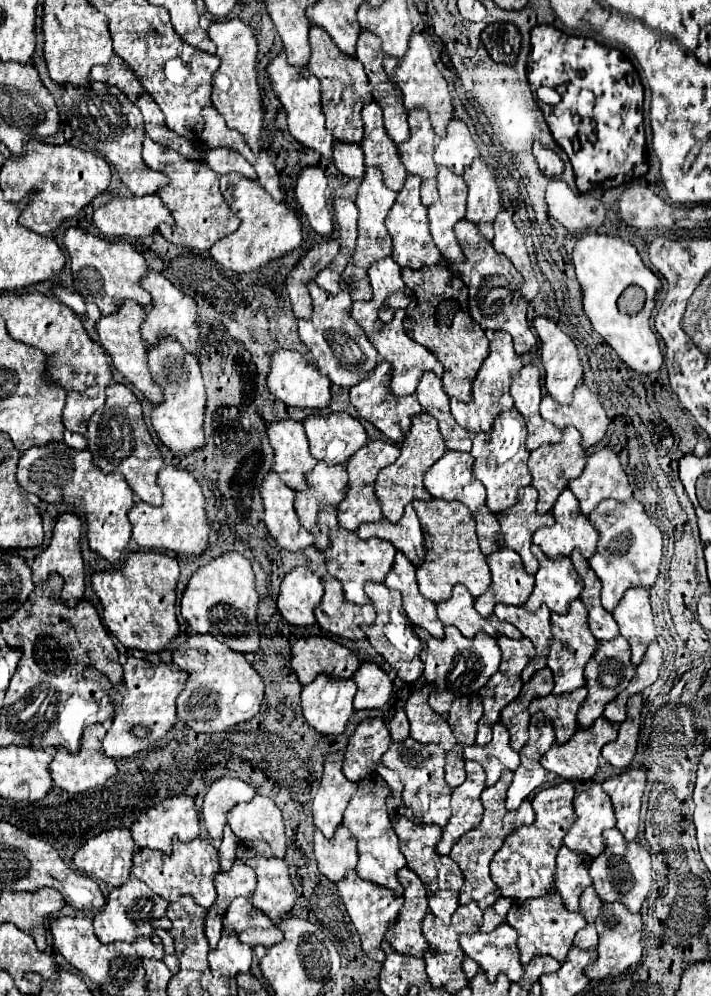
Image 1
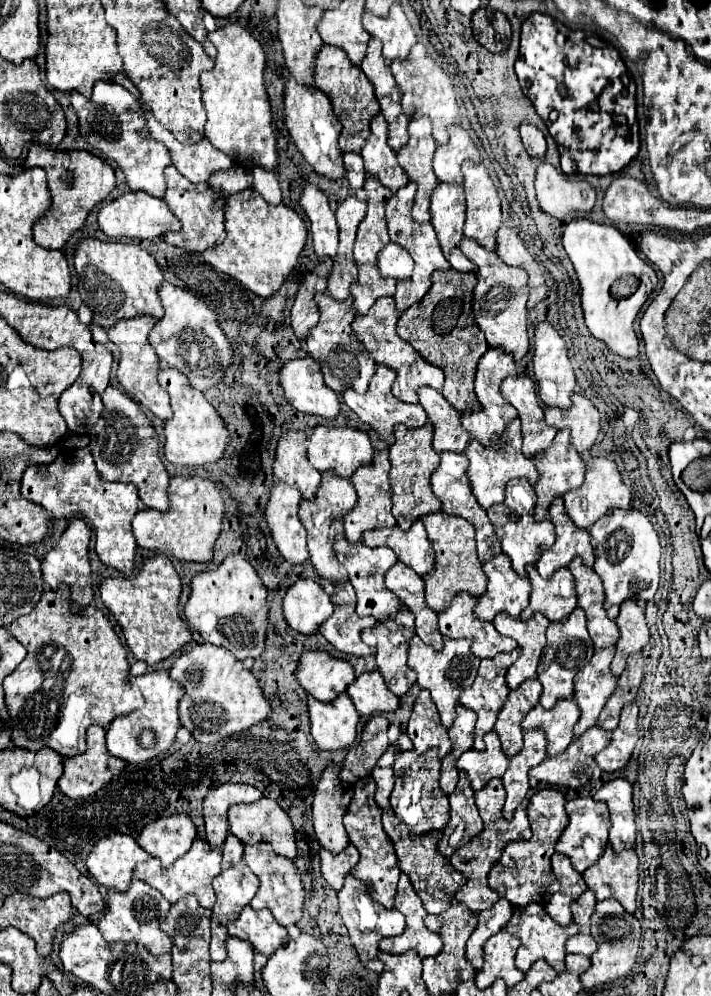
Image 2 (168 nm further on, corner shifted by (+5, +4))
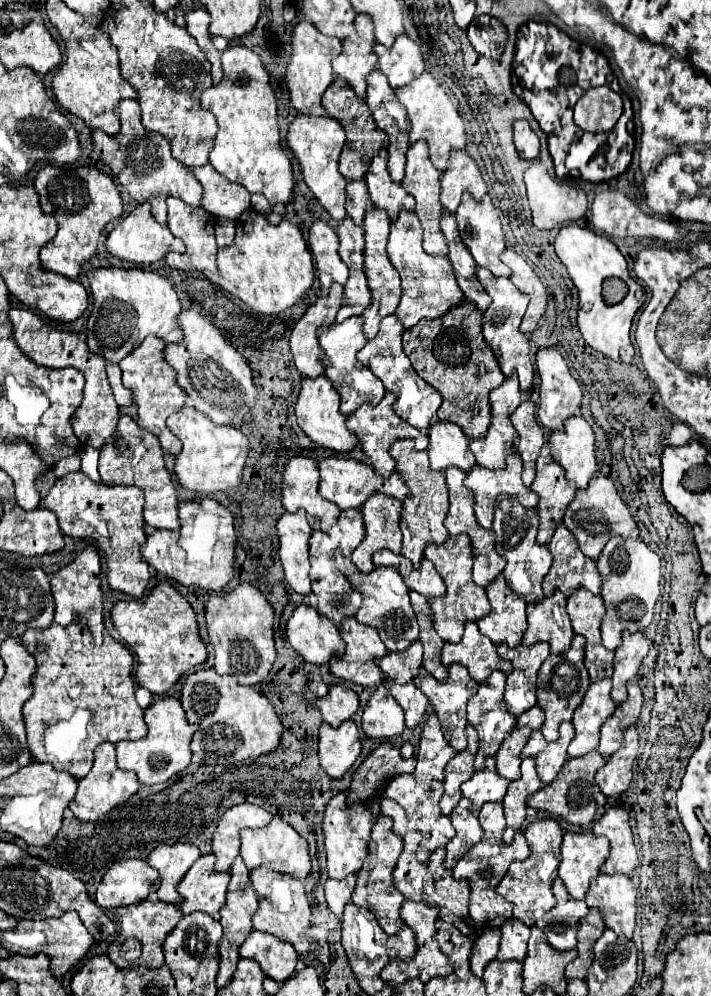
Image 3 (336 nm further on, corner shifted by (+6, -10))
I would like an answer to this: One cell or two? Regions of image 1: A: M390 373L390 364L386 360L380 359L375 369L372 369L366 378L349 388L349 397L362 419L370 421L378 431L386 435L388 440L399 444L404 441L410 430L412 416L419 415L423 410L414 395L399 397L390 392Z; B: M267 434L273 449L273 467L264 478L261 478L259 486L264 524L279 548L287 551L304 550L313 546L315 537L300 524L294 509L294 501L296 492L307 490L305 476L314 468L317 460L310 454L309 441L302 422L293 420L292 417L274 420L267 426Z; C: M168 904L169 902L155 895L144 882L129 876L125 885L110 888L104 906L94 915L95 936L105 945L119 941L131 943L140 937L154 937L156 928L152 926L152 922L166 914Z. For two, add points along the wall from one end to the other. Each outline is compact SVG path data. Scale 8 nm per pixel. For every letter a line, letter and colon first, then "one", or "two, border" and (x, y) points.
A: one
B: two, border (272, 470), (283, 482), (295, 492)
C: one

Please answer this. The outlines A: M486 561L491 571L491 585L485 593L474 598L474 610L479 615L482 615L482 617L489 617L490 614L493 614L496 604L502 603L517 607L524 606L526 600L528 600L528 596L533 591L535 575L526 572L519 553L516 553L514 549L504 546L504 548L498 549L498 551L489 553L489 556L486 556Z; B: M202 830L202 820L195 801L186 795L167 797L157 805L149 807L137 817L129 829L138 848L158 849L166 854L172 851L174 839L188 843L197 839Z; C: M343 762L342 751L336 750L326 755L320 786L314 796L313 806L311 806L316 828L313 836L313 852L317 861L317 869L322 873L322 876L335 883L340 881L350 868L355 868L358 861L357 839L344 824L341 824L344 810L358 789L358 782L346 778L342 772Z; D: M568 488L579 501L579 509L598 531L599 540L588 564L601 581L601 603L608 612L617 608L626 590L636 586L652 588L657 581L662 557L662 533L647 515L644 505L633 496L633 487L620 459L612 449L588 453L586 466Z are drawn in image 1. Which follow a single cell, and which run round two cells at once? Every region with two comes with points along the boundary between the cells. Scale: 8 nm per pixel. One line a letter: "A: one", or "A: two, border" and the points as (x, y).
A: one
B: one
C: two, border (340, 824), (335, 828), (333, 834), (328, 837), (316, 829)
D: two, border (632, 495), (629, 499), (623, 500), (603, 499), (588, 516)

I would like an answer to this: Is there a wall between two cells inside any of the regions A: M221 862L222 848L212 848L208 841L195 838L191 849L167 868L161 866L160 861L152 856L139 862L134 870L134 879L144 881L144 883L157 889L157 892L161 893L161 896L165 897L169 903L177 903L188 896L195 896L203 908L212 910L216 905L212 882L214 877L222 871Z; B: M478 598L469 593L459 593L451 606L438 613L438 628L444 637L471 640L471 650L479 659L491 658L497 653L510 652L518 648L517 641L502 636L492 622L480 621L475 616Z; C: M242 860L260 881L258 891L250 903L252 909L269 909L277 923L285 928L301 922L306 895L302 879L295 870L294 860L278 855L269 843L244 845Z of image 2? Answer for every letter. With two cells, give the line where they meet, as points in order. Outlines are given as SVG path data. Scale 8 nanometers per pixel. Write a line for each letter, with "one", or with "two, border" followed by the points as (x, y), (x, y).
A: one
B: one
C: one

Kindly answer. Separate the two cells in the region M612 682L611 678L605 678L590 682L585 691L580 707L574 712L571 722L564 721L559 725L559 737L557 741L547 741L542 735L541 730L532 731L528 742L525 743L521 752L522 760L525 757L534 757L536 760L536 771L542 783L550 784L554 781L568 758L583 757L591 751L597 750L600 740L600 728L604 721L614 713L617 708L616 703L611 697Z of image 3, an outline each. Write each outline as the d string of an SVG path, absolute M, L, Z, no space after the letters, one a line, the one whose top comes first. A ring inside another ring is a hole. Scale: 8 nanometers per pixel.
M611 678L590 682L582 703L571 720L575 736L568 746L568 758L583 757L597 750L600 728L617 708L611 697L611 689Z
M569 721L559 725L559 737L557 741L547 741L541 730L532 731L528 742L521 752L522 760L525 757L534 757L536 771L542 783L550 784L560 772L568 759L568 746L575 736L575 727Z

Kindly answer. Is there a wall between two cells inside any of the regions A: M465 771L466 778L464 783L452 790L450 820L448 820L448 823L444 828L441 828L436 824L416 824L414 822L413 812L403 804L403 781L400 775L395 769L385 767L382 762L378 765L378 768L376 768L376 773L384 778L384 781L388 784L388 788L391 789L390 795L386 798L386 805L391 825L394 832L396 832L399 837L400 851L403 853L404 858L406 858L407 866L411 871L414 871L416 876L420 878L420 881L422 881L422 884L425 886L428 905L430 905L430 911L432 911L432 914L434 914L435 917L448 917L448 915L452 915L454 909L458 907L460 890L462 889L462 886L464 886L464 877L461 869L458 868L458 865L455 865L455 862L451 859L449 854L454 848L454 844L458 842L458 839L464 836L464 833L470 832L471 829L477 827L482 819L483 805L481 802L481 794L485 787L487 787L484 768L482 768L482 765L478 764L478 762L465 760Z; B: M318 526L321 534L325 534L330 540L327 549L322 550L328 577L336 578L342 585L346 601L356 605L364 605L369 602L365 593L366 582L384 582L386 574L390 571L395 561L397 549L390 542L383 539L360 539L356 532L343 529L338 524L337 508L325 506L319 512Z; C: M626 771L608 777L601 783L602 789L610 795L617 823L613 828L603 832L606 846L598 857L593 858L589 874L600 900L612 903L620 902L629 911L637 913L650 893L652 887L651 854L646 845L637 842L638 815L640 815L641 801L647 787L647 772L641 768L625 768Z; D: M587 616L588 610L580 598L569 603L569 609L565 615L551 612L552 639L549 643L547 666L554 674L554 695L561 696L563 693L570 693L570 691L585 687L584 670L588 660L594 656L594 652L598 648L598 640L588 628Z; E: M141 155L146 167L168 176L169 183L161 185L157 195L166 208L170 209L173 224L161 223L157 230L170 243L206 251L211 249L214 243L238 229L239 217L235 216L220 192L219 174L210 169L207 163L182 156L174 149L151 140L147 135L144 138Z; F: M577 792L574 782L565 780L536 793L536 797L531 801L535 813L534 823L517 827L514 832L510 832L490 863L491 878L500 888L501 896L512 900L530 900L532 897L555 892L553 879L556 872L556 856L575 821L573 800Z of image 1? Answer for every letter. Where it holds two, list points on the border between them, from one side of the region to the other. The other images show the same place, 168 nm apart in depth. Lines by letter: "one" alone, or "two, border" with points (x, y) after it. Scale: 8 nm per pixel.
A: two, border (442, 828), (441, 836), (435, 844), (435, 849), (439, 854), (448, 856)
B: one
C: two, border (614, 826), (627, 840), (635, 840)
D: one
E: one
F: one

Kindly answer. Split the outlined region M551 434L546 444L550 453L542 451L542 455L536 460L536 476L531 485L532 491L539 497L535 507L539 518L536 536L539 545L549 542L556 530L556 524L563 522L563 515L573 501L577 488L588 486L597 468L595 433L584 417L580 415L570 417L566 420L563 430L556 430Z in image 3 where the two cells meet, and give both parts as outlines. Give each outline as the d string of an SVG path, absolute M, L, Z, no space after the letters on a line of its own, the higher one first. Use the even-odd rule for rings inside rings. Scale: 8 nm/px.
M574 415L566 420L563 430L556 430L551 434L546 444L550 455L565 469L568 480L575 483L577 488L582 489L588 486L597 468L593 427L590 427L590 423L584 417Z
M542 451L536 460L536 476L531 489L539 497L535 507L539 518L536 539L539 545L544 545L552 538L556 524L563 522L563 515L573 501L577 487L568 480L565 469L552 455Z

